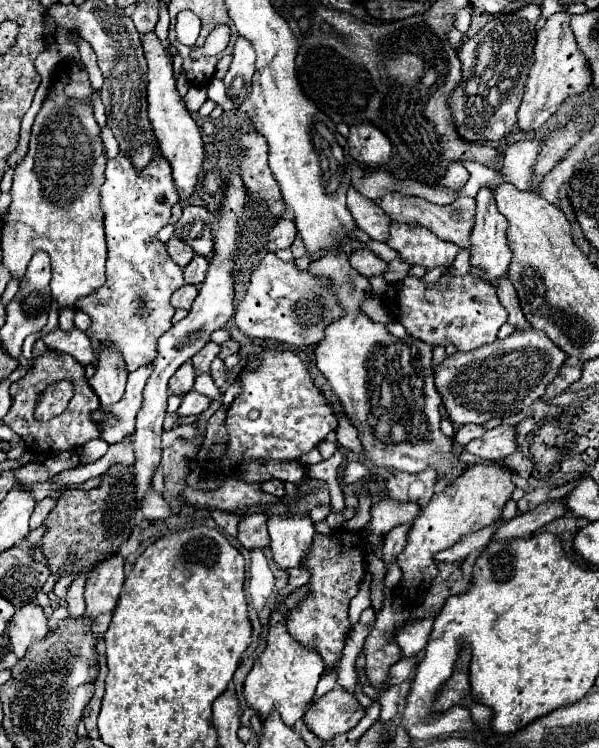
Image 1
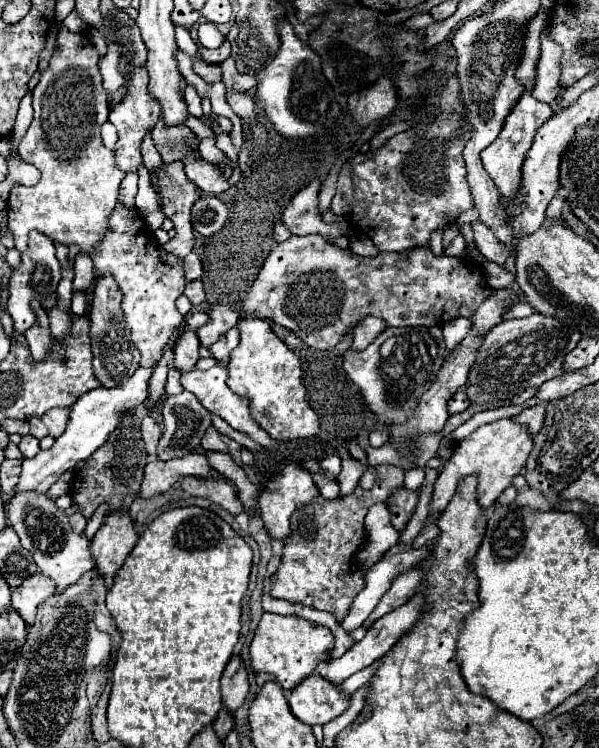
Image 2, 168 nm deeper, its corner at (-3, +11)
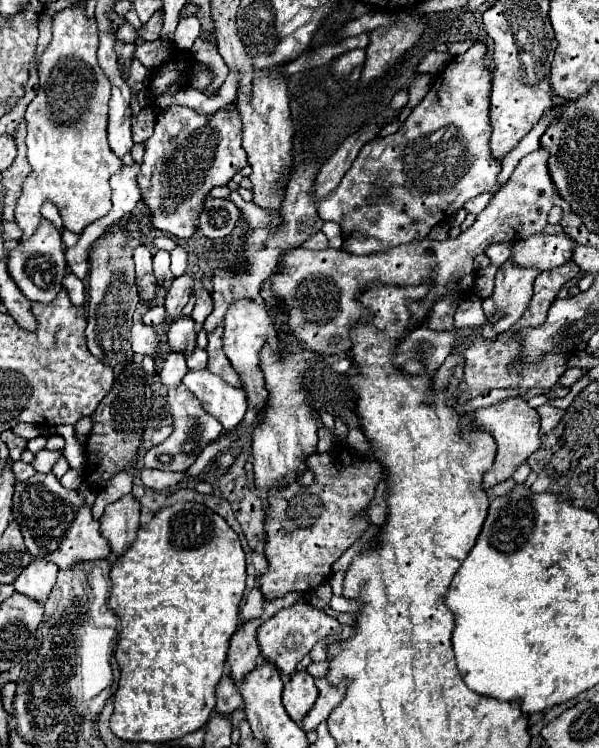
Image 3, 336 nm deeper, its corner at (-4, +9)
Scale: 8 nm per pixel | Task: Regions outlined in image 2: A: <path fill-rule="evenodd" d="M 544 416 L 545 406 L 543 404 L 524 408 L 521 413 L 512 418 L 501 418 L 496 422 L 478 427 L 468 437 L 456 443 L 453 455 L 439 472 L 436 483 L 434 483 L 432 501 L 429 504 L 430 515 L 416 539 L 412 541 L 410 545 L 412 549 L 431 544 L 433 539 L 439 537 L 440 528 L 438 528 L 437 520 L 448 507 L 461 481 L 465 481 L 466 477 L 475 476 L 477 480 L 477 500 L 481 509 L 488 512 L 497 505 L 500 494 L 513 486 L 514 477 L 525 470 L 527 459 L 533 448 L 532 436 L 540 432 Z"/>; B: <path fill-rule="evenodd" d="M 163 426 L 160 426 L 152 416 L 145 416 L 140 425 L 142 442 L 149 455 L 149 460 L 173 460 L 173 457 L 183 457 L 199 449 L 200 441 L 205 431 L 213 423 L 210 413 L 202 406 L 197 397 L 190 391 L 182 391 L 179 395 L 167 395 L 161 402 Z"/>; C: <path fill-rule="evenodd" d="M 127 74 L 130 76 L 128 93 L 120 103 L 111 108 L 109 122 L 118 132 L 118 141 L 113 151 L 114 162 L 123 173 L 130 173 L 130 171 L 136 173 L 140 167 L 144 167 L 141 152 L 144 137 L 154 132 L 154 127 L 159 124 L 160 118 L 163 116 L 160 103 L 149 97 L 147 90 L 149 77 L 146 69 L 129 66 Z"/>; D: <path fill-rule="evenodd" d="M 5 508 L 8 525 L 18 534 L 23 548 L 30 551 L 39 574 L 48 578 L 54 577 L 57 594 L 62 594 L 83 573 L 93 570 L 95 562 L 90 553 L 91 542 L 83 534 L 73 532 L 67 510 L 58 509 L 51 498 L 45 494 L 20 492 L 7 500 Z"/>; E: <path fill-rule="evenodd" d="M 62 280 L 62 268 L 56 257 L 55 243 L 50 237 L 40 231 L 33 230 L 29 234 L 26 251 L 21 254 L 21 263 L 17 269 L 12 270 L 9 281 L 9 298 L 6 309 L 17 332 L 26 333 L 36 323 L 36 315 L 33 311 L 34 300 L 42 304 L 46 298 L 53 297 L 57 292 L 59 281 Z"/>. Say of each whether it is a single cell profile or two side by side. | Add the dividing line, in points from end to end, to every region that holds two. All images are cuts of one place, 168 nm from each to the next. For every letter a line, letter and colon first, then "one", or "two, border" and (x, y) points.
A: two, border (511, 419), (522, 426), (531, 436)
B: two, border (163, 426), (157, 443), (158, 457)
C: one
D: one
E: one

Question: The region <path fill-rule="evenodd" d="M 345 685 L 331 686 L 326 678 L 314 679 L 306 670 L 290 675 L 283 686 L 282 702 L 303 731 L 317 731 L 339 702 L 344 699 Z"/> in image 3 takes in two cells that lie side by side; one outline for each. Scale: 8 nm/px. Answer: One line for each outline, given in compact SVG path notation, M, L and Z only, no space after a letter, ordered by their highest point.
M306 670L296 671L290 675L283 686L282 702L289 718L300 724L315 703L319 690L314 678Z
M316 678L314 682L319 690L319 696L300 723L306 732L317 731L319 725L327 721L331 711L344 699L345 685L331 686L326 678Z

